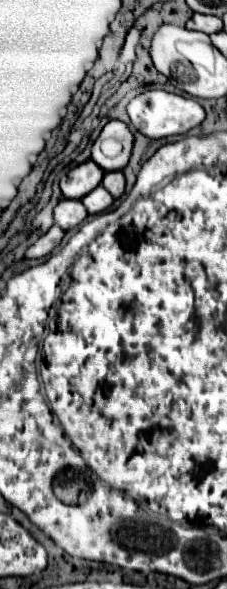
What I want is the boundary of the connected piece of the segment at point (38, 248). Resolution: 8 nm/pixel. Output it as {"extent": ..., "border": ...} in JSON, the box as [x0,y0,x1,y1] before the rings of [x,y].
{"extent":[25,227,65,259],"border":[[[51,227],[35,245],[31,245],[25,253],[27,259],[41,259],[41,257],[47,257],[65,237],[65,231],[61,227]]]}

